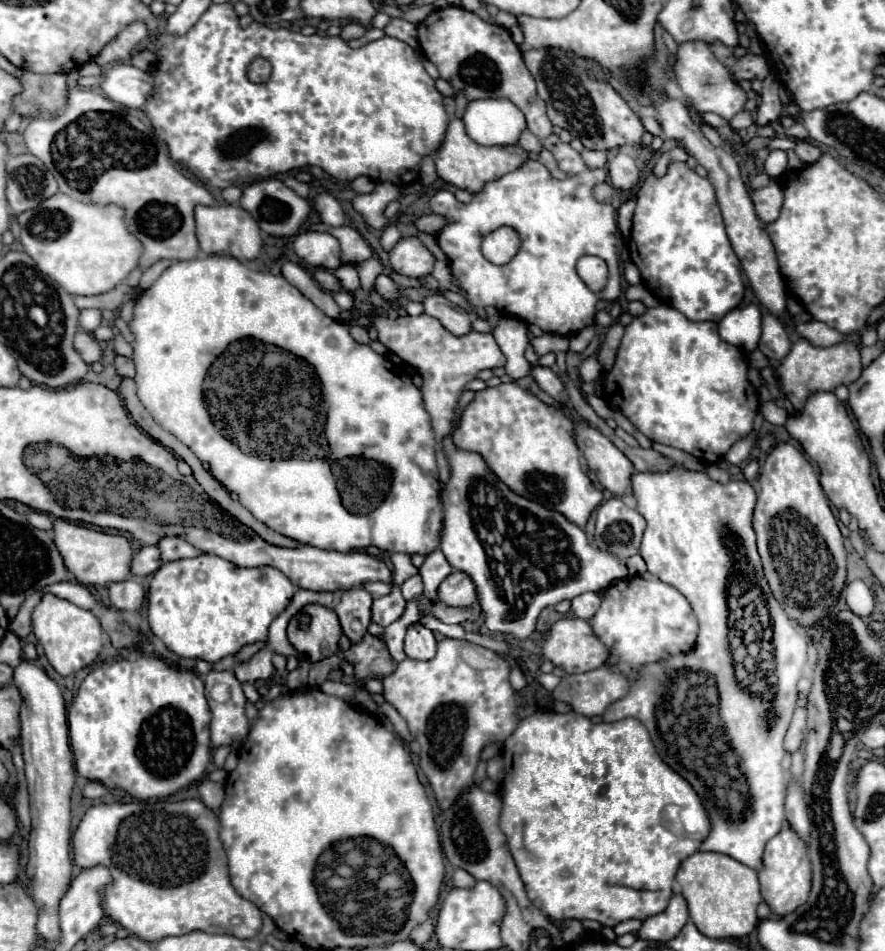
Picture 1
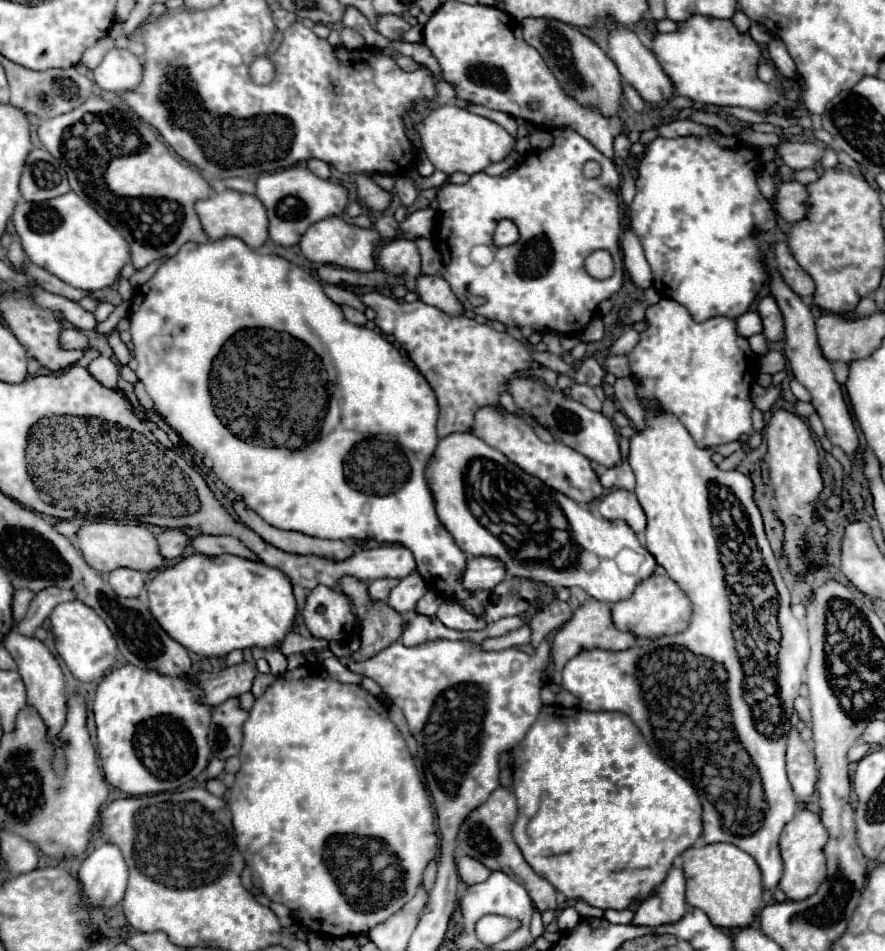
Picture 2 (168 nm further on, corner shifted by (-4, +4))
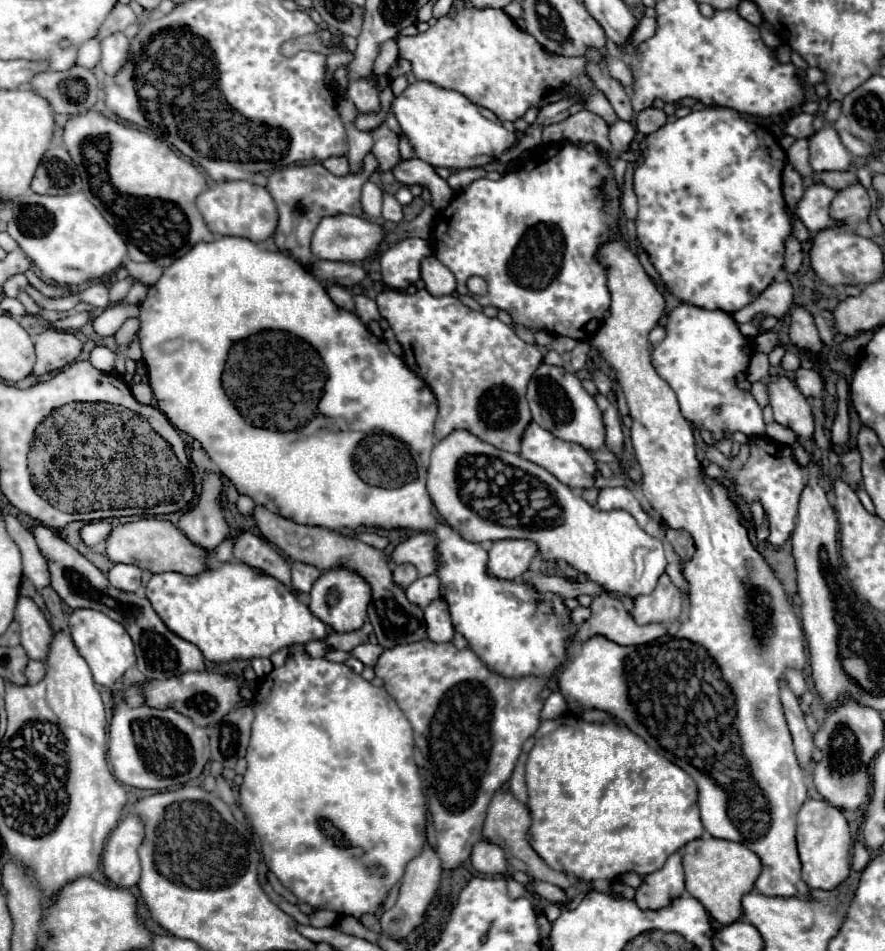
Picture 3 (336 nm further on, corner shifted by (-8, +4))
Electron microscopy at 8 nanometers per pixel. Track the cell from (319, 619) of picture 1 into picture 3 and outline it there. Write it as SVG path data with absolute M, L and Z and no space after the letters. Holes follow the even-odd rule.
M331 569L325 571L311 589L311 601L309 601L309 609L313 615L317 615L327 627L335 629L337 633L347 633L347 631L355 631L365 623L367 617L367 605L371 601L371 589L369 585L355 573L351 573L349 569Z

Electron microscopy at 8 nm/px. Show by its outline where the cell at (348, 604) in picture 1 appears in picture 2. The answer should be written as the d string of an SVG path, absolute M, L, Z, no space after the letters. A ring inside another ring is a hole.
M375 579L371 585L369 585L369 593L373 599L387 599L389 597L389 591L399 583L399 579Z

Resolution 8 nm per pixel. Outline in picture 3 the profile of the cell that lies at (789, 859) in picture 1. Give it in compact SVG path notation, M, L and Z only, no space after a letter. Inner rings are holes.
M807 799L797 813L797 851L801 859L801 879L809 889L835 889L849 875L851 831L843 813L827 801Z

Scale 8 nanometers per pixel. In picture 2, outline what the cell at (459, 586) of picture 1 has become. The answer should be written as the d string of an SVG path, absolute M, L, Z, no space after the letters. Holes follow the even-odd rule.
M471 557L467 563L467 571L463 575L463 585L469 591L477 589L493 589L507 577L505 563L497 557Z

